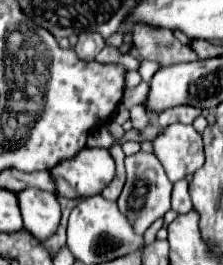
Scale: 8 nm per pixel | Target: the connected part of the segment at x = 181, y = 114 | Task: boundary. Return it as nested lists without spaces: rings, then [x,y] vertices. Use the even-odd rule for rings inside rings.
[[[179,106],[179,108],[167,108],[159,114],[159,126],[169,126],[171,122],[183,122],[183,124],[191,124],[197,116],[201,114],[199,108],[191,108],[191,106]]]

